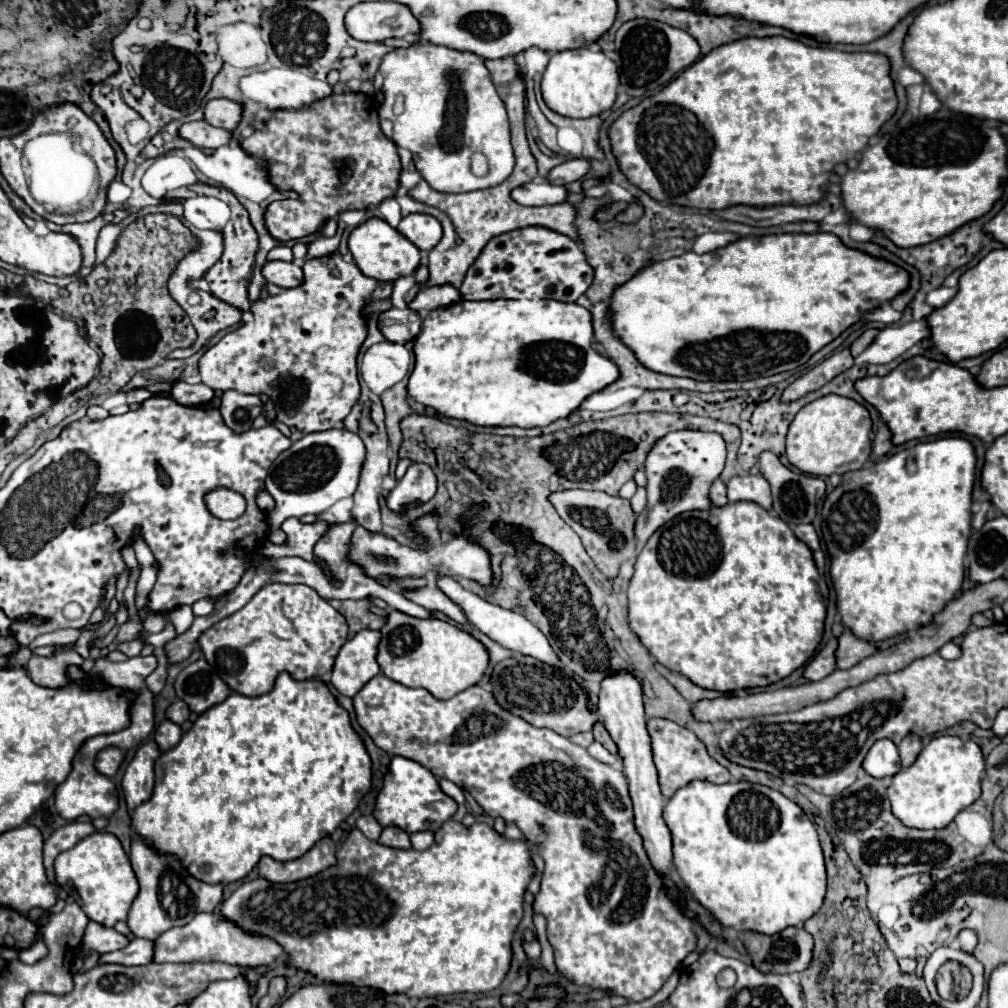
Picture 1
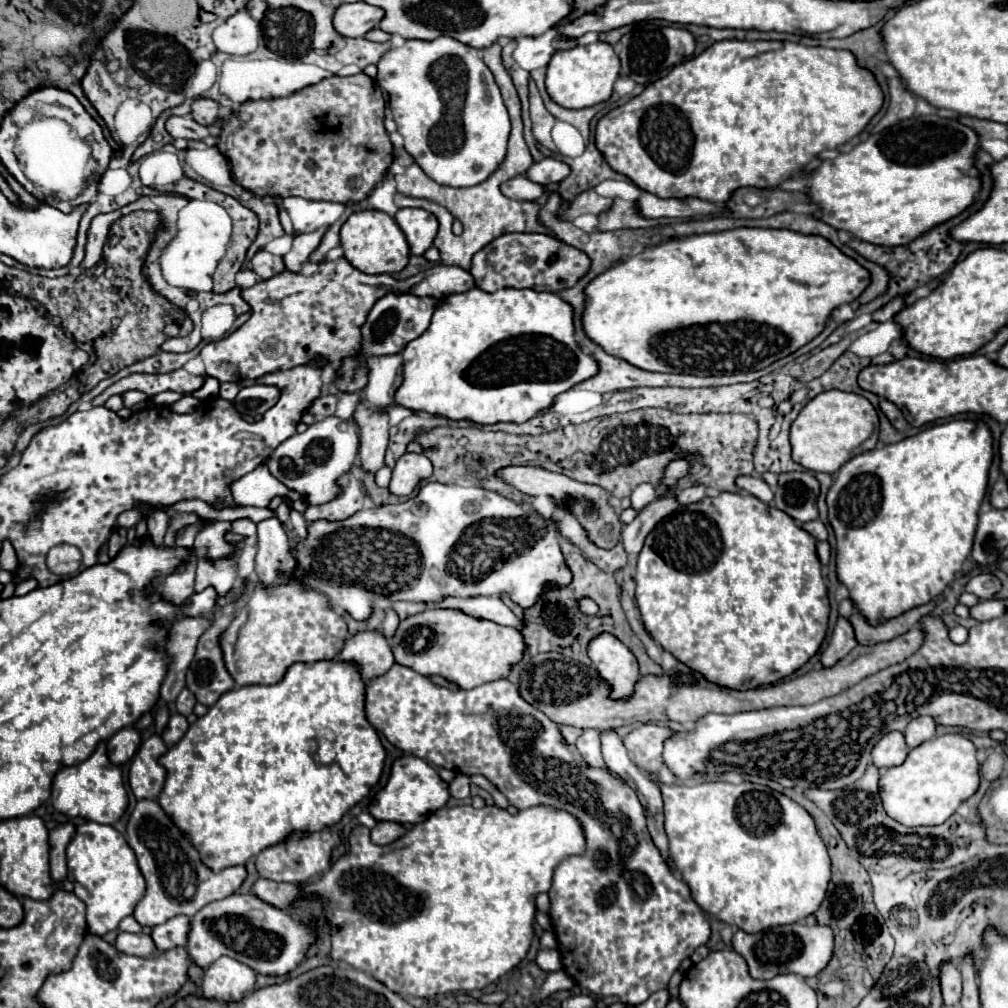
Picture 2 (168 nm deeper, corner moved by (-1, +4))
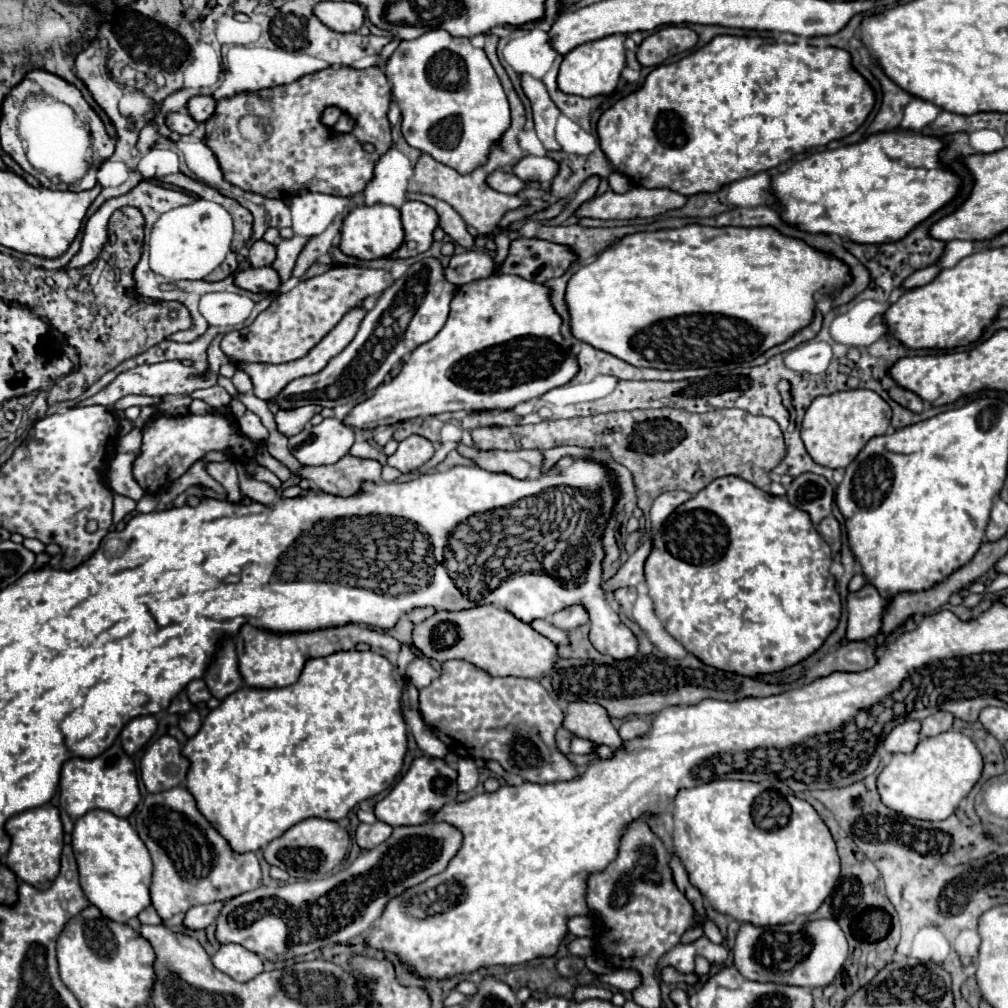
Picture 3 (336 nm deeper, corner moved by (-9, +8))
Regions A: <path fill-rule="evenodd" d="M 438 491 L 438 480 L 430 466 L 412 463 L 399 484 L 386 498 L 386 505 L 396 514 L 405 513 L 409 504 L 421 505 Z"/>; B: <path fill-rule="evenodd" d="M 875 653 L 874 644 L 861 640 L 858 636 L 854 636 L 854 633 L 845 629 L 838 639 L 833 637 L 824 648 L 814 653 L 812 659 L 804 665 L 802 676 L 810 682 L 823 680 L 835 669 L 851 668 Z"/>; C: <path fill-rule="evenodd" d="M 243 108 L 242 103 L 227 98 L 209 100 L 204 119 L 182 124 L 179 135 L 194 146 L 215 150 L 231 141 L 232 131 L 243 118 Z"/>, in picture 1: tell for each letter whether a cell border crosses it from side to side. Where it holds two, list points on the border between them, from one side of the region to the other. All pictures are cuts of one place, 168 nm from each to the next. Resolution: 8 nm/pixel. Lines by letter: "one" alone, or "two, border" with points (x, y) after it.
A: one
B: two, border (838, 639), (834, 652), (836, 668)
C: two, border (203, 119), (212, 125), (224, 127), (231, 131)

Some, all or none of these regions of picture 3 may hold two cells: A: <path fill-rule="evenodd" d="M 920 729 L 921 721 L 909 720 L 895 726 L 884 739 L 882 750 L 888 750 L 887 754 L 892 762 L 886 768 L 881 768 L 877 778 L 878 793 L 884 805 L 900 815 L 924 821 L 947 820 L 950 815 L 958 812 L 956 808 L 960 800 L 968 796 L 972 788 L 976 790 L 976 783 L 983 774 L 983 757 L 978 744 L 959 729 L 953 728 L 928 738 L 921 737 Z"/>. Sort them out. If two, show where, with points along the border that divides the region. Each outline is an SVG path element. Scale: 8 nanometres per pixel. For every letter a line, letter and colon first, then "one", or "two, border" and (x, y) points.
A: two, border (921, 737), (915, 748), (909, 753), (896, 752), (889, 756)

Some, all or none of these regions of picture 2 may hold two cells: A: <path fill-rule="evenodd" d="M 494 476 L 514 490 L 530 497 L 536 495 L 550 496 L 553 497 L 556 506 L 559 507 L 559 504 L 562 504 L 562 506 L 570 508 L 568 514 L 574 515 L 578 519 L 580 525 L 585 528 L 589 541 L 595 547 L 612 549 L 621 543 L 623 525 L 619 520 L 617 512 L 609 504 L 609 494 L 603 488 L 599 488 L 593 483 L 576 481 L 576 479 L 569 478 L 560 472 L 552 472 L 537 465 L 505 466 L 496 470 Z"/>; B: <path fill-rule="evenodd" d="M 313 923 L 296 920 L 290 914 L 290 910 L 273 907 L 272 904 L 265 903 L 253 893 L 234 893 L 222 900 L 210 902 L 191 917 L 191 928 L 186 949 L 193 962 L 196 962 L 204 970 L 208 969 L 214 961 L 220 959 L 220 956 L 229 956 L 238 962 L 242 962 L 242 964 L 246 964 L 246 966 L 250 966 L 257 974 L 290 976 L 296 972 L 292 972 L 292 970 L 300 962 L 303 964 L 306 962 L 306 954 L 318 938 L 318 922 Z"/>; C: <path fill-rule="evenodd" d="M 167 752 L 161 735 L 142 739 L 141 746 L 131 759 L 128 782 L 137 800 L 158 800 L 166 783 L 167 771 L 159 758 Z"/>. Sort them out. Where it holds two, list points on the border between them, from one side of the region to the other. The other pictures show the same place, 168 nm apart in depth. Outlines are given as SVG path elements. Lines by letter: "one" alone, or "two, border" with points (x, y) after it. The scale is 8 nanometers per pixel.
A: one
B: one
C: one

